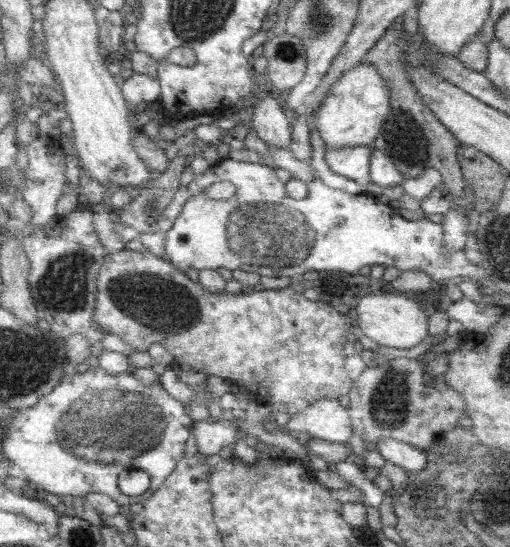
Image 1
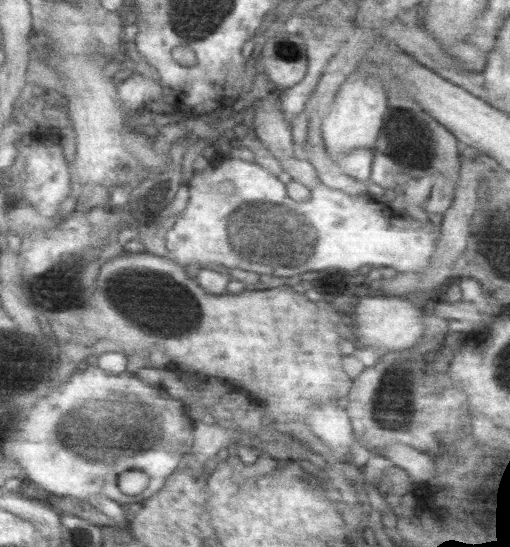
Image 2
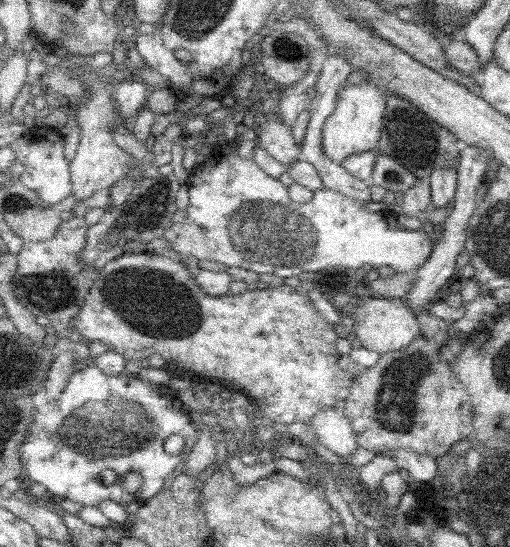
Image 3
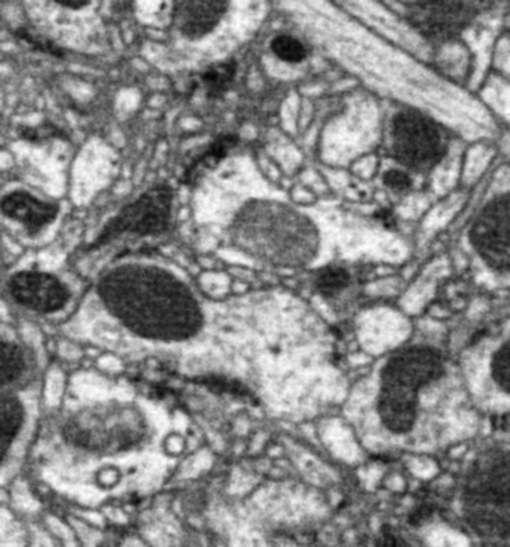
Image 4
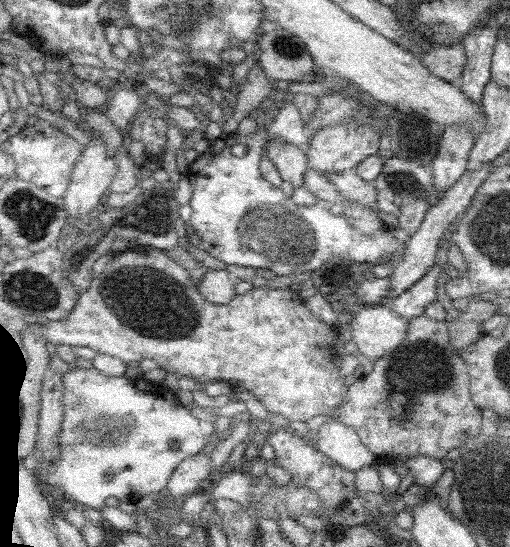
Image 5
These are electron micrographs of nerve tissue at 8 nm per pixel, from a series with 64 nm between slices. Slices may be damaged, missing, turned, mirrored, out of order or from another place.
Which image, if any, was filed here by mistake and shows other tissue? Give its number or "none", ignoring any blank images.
none

